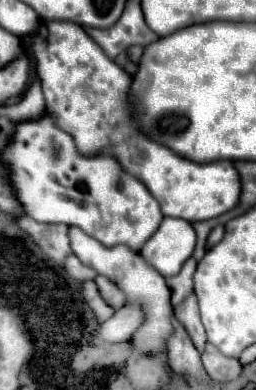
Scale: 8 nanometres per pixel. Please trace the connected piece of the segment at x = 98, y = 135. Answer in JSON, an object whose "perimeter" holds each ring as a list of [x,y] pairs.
{"perimeter":[[[41,21],[31,33],[31,53],[37,61],[47,115],[59,129],[73,137],[81,155],[113,155],[123,171],[131,173],[149,189],[159,201],[161,213],[167,217],[195,223],[213,219],[235,207],[239,201],[239,175],[233,163],[191,163],[143,137],[127,111],[131,75],[103,55],[101,47],[83,27],[71,21]]]}

